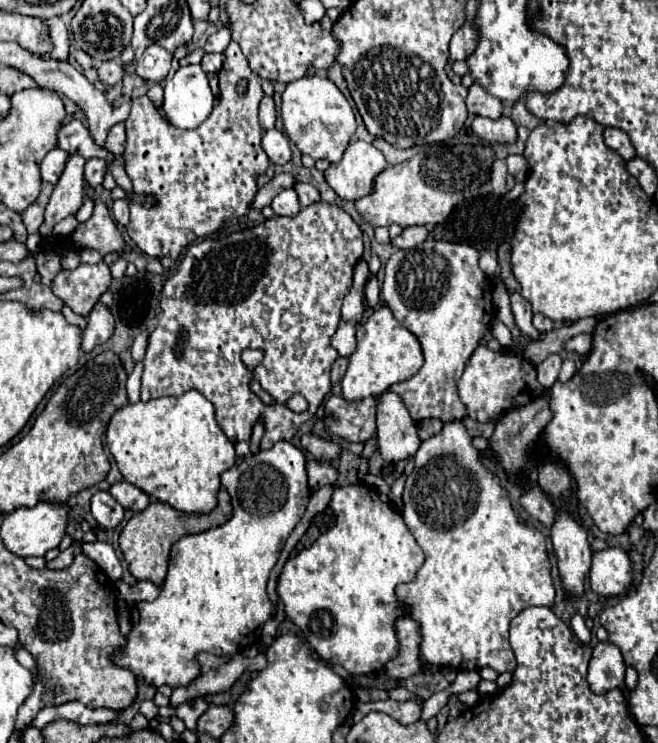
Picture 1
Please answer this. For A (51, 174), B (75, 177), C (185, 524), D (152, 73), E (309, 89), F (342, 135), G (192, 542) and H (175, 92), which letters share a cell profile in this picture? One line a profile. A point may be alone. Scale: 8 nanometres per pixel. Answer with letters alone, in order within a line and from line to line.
A
B
C
D
E F
G
H

